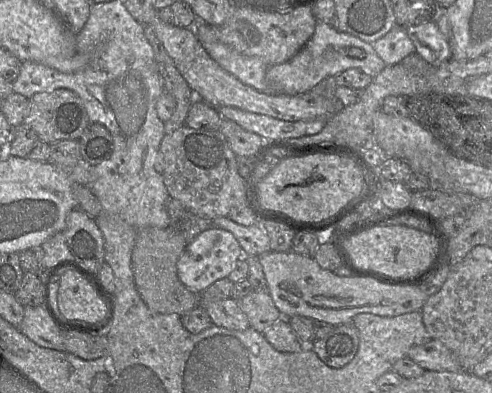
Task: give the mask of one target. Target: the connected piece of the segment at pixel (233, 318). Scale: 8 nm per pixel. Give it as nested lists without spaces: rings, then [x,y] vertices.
[[[203,299],[201,305],[208,313],[213,325],[230,330],[244,331],[250,327],[237,299]]]

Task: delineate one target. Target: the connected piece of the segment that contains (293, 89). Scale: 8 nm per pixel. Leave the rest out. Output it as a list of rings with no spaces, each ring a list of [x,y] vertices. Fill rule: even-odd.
[[[316,20],[314,34],[303,48],[287,62],[268,68],[266,72],[267,91],[263,93],[282,95],[305,93],[321,81],[350,68],[360,68],[370,74],[373,79],[385,67],[386,64],[377,55],[372,44]]]

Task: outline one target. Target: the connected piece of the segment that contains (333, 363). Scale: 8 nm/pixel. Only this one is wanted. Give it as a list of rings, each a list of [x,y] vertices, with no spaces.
[[[353,325],[335,326],[326,337],[312,342],[312,350],[330,368],[340,369],[348,365],[359,348],[358,331]]]

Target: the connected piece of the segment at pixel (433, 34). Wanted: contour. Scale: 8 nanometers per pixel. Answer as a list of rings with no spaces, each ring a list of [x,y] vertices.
[[[424,22],[406,28],[415,46],[415,53],[431,65],[440,65],[451,58],[451,48],[436,22]]]

